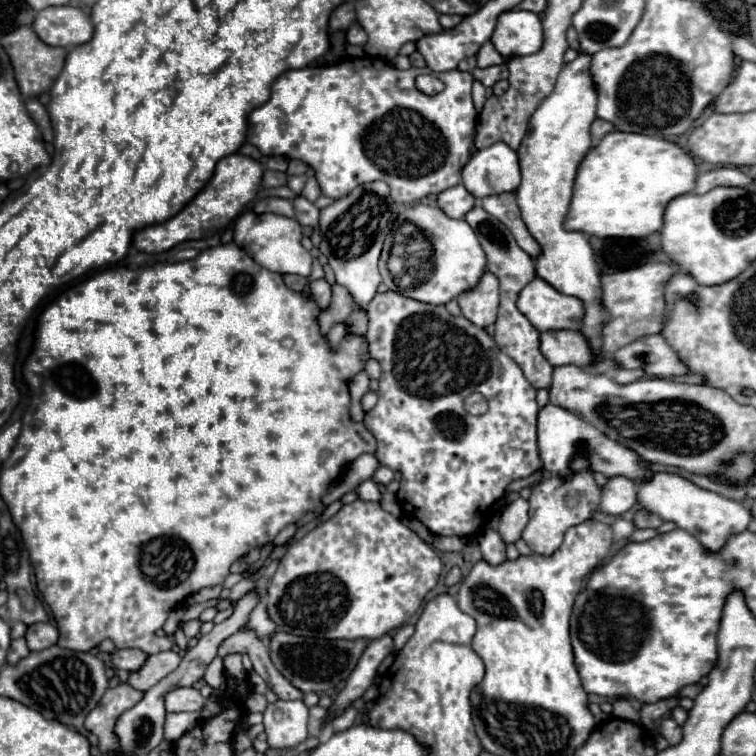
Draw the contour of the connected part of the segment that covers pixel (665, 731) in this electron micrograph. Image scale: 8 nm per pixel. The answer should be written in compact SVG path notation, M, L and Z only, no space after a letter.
M663 719L659 731L669 741L669 745L677 745L681 741L681 727L673 719Z

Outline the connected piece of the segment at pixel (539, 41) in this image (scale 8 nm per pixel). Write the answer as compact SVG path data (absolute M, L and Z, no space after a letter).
M511 11L497 17L491 43L503 57L533 55L543 45L541 19L529 11Z

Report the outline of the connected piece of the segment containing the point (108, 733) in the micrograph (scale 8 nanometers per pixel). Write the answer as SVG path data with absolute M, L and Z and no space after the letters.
M119 683L115 689L107 689L105 695L101 697L99 705L87 715L85 729L91 731L93 735L97 735L101 753L115 749L115 733L113 733L115 717L119 717L119 713L131 709L131 705L135 705L135 701L139 701L139 697L143 697L143 693L131 689L125 683Z

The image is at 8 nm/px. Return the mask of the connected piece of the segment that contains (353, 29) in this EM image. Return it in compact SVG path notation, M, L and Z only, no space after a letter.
M353 23L349 29L347 29L347 41L351 43L351 45L363 45L365 41L367 41L367 33L363 31L363 27L361 25L357 25L357 23Z

